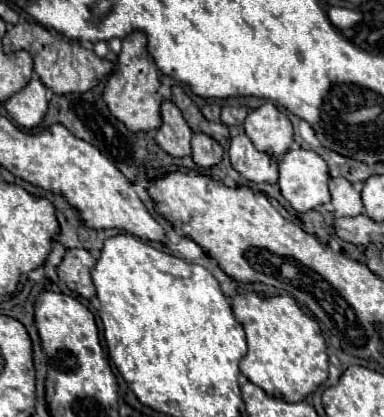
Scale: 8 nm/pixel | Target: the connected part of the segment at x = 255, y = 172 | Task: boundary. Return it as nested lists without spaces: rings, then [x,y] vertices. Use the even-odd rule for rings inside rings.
[[[239,134],[231,140],[229,158],[233,168],[251,182],[277,184],[277,158],[273,154],[261,152],[253,146],[247,134]]]

